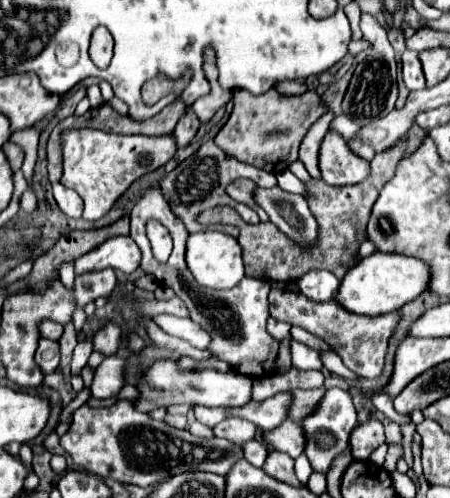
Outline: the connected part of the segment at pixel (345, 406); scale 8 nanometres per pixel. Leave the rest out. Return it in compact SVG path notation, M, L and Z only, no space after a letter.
M329 388L325 392L325 396L321 398L321 402L317 404L317 408L313 410L313 414L305 416L301 426L303 426L303 436L305 436L305 456L311 462L313 472L321 472L327 474L333 466L333 460L343 454L343 450L347 450L349 446L349 434L353 430L353 426L357 424L357 412L353 408L351 402L351 394L341 390L341 388Z

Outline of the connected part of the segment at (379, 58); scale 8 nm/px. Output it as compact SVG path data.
M369 14L361 16L361 32L363 32L363 38L371 42L371 54L355 66L355 72L351 76L351 82L347 86L347 92L341 104L343 114L349 116L355 124L367 124L369 118L383 116L395 110L395 102L397 102L397 64L395 64L393 46L387 40L387 32Z

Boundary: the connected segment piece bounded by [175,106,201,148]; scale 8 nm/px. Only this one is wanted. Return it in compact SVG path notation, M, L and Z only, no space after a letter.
M187 106L185 108L185 114L181 116L181 120L177 122L177 128L175 128L175 136L177 136L177 146L183 148L191 142L191 138L195 136L197 128L199 128L199 118L197 114L193 112L193 106Z

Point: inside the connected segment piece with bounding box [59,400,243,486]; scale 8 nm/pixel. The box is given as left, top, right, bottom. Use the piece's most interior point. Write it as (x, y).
(117, 442)

